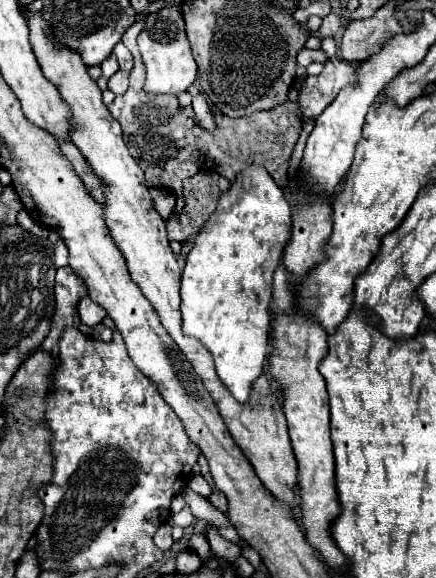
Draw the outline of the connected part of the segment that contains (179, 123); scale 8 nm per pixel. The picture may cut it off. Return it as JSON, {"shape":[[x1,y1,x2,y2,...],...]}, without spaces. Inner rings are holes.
{"shape":[[137,20,123,34,123,44,131,50,133,60,135,60,133,70,131,70,131,84,129,84,129,90,123,96,117,96,107,108,109,108,111,116,119,120,119,124,123,128,123,138,125,138,125,144,127,144,129,152,131,154,139,154,139,162,143,162,145,174,147,174,147,180,149,180,147,184,151,186,151,178,157,178,157,184,155,186,163,186,167,190,173,190,181,198,181,182,185,178,197,174,199,170,212,170,213,172,219,172,227,180,235,180,237,172,245,170,247,166,251,166,255,162,255,164,265,166,267,172,271,174,271,178,279,186,285,186,285,182,287,182,287,168,289,168,287,164,289,164,293,146,295,146,295,142,299,138,299,132,301,132,301,118,299,118,301,116,301,110,299,110,299,102,285,102,285,104,279,104,273,110,255,112,251,118,229,118,229,116,223,116,221,113,212,113,213,120,215,120,215,130,213,132,207,132,203,126,199,126,199,122,197,122,195,112,193,112,191,106,182,110,179,106,175,106,175,104,179,104,177,96,171,96,171,94,147,94,147,92,143,92,145,66,143,66,143,60,141,60,137,42,135,42,141,30,143,30,143,20]]}

